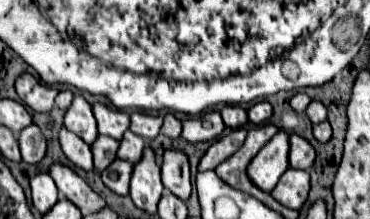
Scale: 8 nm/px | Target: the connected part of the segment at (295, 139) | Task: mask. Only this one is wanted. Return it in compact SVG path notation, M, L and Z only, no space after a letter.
M290 135L290 167L310 169L314 163L314 147L300 135Z

